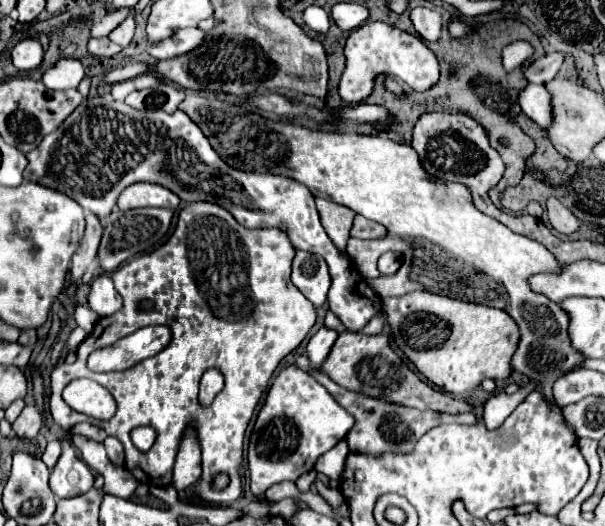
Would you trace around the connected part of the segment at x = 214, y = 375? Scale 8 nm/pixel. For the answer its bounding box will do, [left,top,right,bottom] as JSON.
[200,369,224,405]

